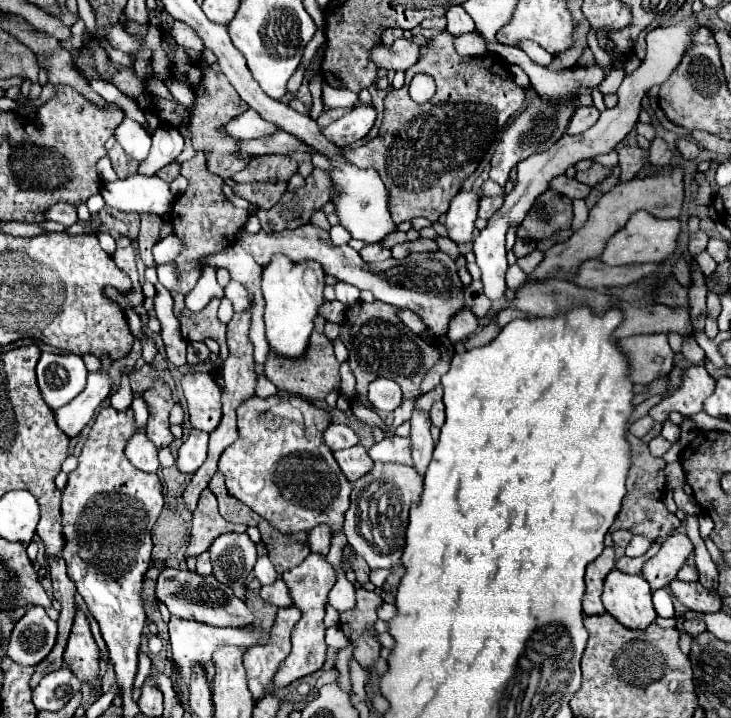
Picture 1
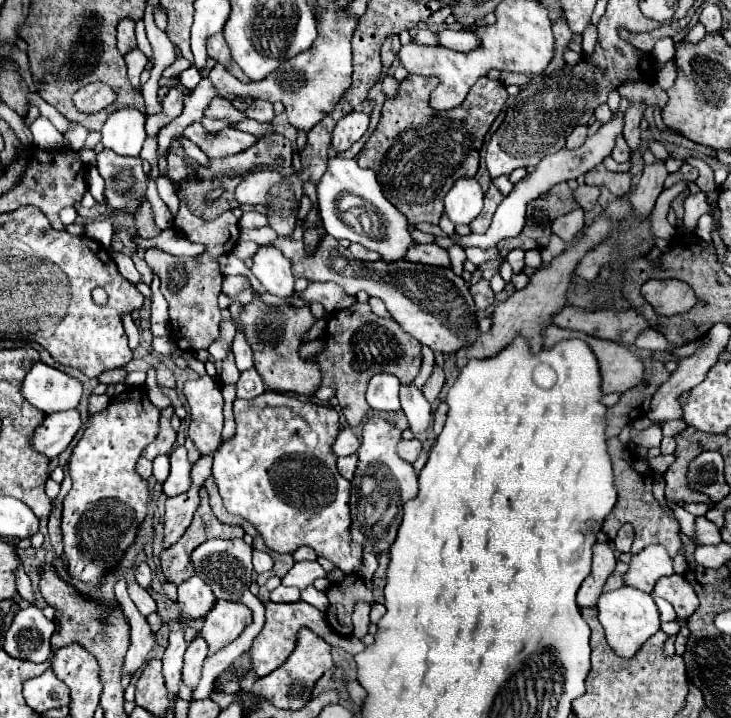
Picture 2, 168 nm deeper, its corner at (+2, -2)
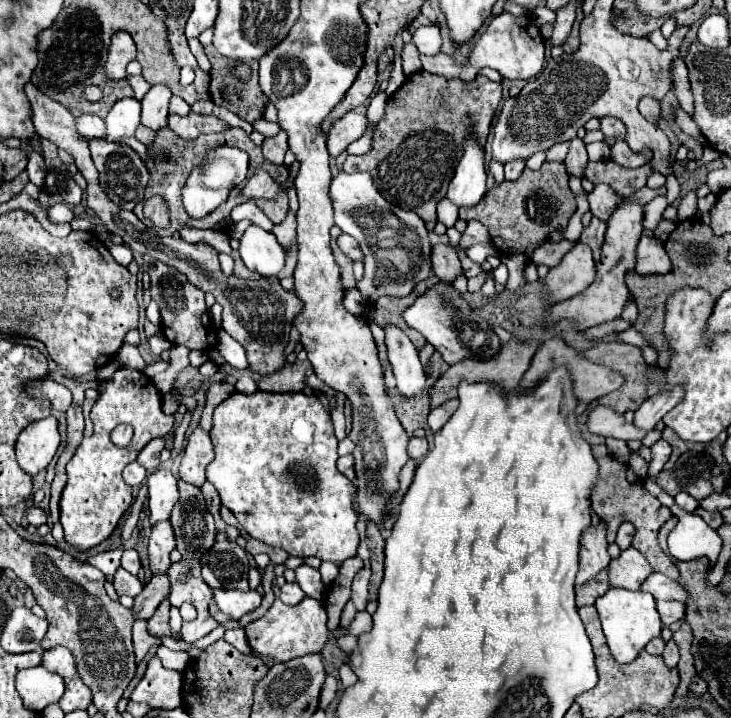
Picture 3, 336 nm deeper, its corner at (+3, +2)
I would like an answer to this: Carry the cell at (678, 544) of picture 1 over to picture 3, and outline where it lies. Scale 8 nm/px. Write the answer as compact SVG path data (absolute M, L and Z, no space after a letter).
M632 546L622 550L620 558L612 560L608 570L610 570L608 572L610 586L630 588L630 590L638 590L642 586L642 582L648 578L648 574L654 572L648 558Z

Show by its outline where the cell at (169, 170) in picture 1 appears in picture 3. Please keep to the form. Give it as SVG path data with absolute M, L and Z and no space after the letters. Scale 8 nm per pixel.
M280 130L276 136L266 138L262 142L262 154L264 154L264 158L274 162L274 164L282 164L286 150L288 150L288 142L286 142L286 132L284 130Z

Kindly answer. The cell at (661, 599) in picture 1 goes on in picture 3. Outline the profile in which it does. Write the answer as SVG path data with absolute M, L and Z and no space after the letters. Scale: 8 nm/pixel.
M658 602L658 612L660 612L660 618L664 622L664 626L670 626L672 622L684 618L684 608L680 602Z

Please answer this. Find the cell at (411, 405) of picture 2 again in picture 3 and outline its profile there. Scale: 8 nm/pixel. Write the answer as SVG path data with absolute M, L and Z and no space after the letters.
M386 326L384 332L396 390L406 398L420 398L426 388L426 374L414 344L398 326Z

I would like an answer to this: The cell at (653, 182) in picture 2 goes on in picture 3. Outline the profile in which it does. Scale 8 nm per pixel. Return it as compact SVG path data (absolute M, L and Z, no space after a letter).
M634 196L628 198L622 206L618 206L612 212L612 216L606 222L608 228L606 228L606 240L602 246L602 260L600 260L600 264L596 264L596 280L584 292L554 306L550 310L550 318L554 322L560 318L568 318L578 328L584 330L584 328L598 326L602 322L610 322L614 318L620 318L620 314L628 302L628 296L630 296L630 292L624 284L624 274L626 274L626 270L634 268L634 250L636 250L636 244L642 236L642 218L644 218L642 204Z

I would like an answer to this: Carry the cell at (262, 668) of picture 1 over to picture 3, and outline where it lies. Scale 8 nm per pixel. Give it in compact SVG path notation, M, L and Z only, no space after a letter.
M276 598L270 610L256 622L250 622L244 630L254 654L260 656L262 660L272 660L274 664L288 662L292 658L300 658L310 652L320 652L328 642L328 638L332 636L332 632L326 626L324 604L318 602L316 598L304 598L294 606L288 606L280 598Z

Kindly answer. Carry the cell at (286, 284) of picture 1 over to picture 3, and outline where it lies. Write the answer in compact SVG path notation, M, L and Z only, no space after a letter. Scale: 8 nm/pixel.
M252 224L240 238L240 256L260 276L278 276L284 268L284 250L272 232Z

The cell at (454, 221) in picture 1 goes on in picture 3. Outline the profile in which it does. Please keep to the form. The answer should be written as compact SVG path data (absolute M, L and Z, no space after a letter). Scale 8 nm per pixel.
M466 138L464 156L456 168L454 178L450 180L446 198L458 208L476 206L486 194L486 168L484 168L484 150L474 138Z

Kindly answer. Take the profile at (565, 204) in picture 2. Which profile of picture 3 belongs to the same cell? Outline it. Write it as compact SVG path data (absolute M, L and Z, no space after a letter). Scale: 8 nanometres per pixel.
M544 162L542 168L538 168L538 170L524 170L518 180L514 180L514 182L506 182L504 180L502 186L494 186L492 190L488 190L484 194L482 202L478 202L478 206L460 210L460 218L464 218L464 220L480 220L490 230L492 244L494 244L494 248L498 252L504 252L504 254L526 254L530 246L536 246L536 244L544 242L552 230L564 228L574 212L576 212L576 202L574 202L572 190L568 188L568 174L566 174L566 170L562 170L562 164L558 164L558 162Z

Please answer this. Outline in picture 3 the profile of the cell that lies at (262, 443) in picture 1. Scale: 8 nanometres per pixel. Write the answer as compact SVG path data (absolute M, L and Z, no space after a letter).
M258 390L250 396L234 392L214 410L210 434L216 458L206 468L206 480L214 484L222 504L252 538L268 546L284 548L290 556L318 556L336 566L356 556L358 514L352 508L354 482L336 468L338 440L334 436L330 412L316 396L304 392L278 394Z

